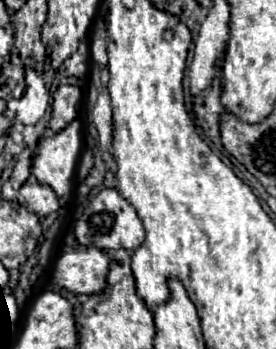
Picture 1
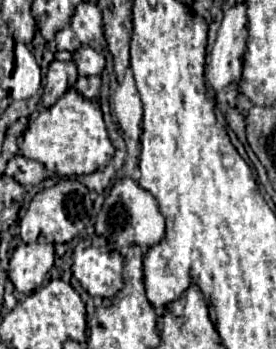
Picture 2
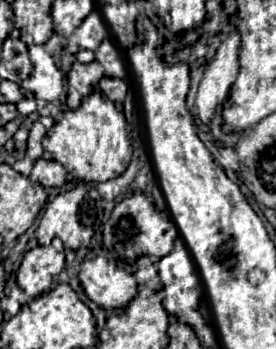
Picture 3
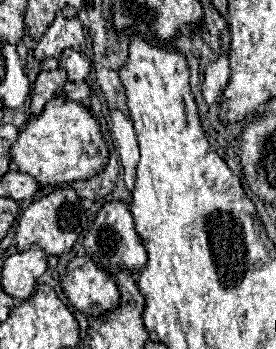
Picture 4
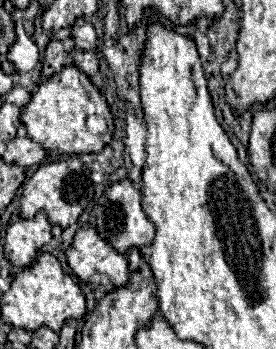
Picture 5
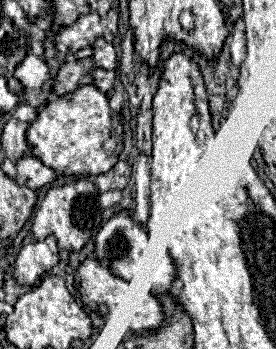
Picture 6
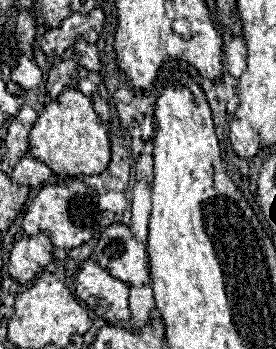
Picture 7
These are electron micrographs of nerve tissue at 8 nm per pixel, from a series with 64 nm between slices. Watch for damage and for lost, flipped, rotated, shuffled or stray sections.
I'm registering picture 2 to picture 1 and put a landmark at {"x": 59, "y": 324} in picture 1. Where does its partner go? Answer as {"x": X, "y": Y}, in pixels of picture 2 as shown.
{"x": 73, "y": 316}

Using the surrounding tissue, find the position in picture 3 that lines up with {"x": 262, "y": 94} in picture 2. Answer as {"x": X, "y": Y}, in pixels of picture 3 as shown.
{"x": 248, "y": 114}

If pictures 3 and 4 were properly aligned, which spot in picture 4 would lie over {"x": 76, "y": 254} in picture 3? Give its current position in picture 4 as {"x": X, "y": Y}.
{"x": 58, "y": 258}

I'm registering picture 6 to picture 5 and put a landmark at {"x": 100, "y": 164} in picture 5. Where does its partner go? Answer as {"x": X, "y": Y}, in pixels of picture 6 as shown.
{"x": 107, "y": 184}

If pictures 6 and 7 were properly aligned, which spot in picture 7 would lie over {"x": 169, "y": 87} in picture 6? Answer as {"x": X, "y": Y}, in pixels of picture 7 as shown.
{"x": 168, "y": 90}

